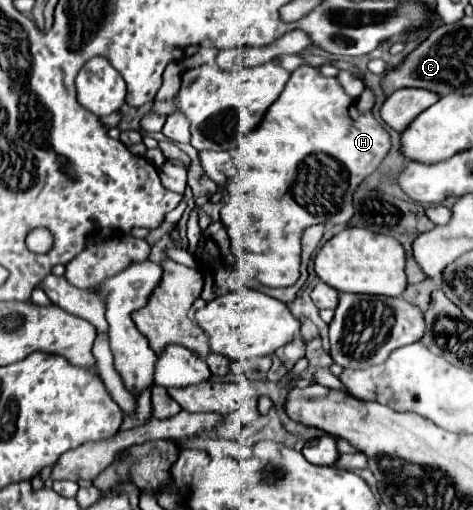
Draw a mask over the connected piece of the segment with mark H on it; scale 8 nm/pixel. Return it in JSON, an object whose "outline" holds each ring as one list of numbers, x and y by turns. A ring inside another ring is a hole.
{"outline":[[301,66,297,68,283,94,279,96,279,102,275,102,275,106,271,106,271,110,267,110,263,122,247,136,239,136,239,146,235,146,235,150,227,150,227,152,199,152,199,160,201,160,201,166,205,170,205,174,219,186,223,188,227,194,229,194,229,204,221,210,221,218,225,222,225,228,229,232,229,238,231,238,231,246,233,250,237,252,239,248,243,250,243,258,247,262,247,270,249,270,249,276,255,278,257,282,261,282,263,286,269,286,269,288,287,288,287,286,293,286,297,280,299,280,299,266,301,266,301,234,305,228,309,226,315,226,315,224,325,224,325,222,331,222,331,224,345,224,351,220,353,216,353,192,355,188,359,186,359,182,363,182,369,174,373,174,377,170,377,162,381,162,387,152,391,148,391,138,387,134,387,130,379,124,379,120,373,116,373,112,359,112,357,106,355,106,355,100,351,96,347,96,341,88,341,84,335,80,335,78,325,78,319,74,317,68,313,66],[237,210,239,210,239,216,245,216,245,212,251,212,251,222,253,224,245,224,245,232,239,234,239,230,235,232,235,224,237,224]]}

